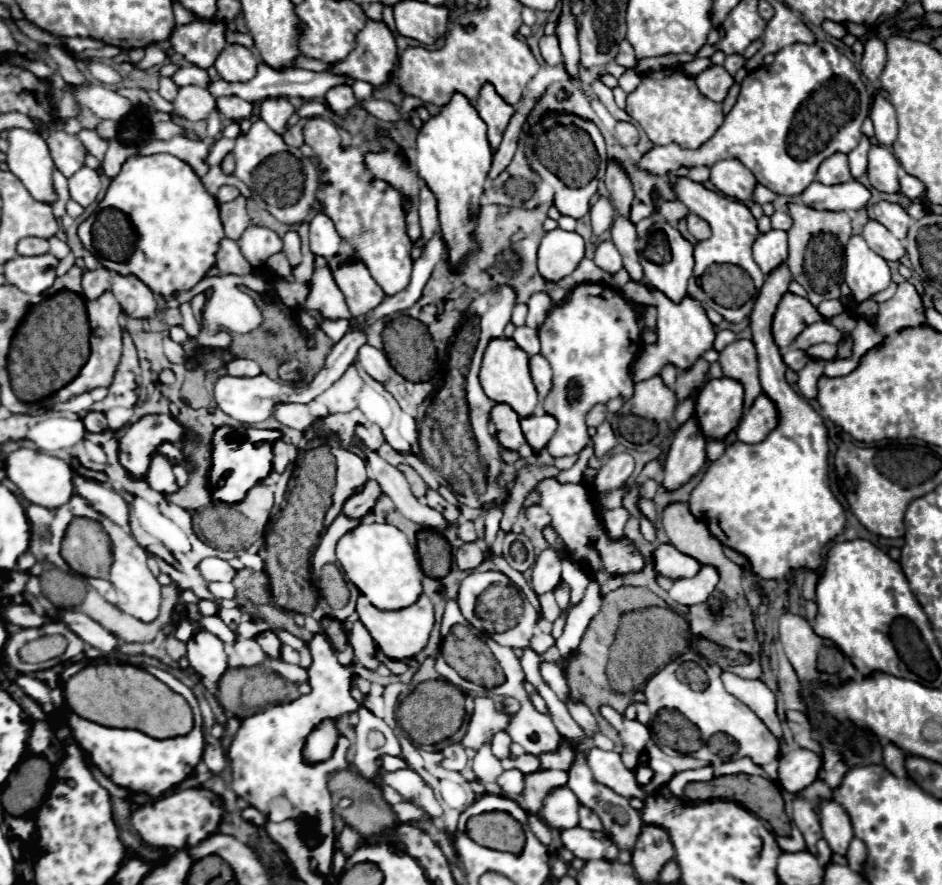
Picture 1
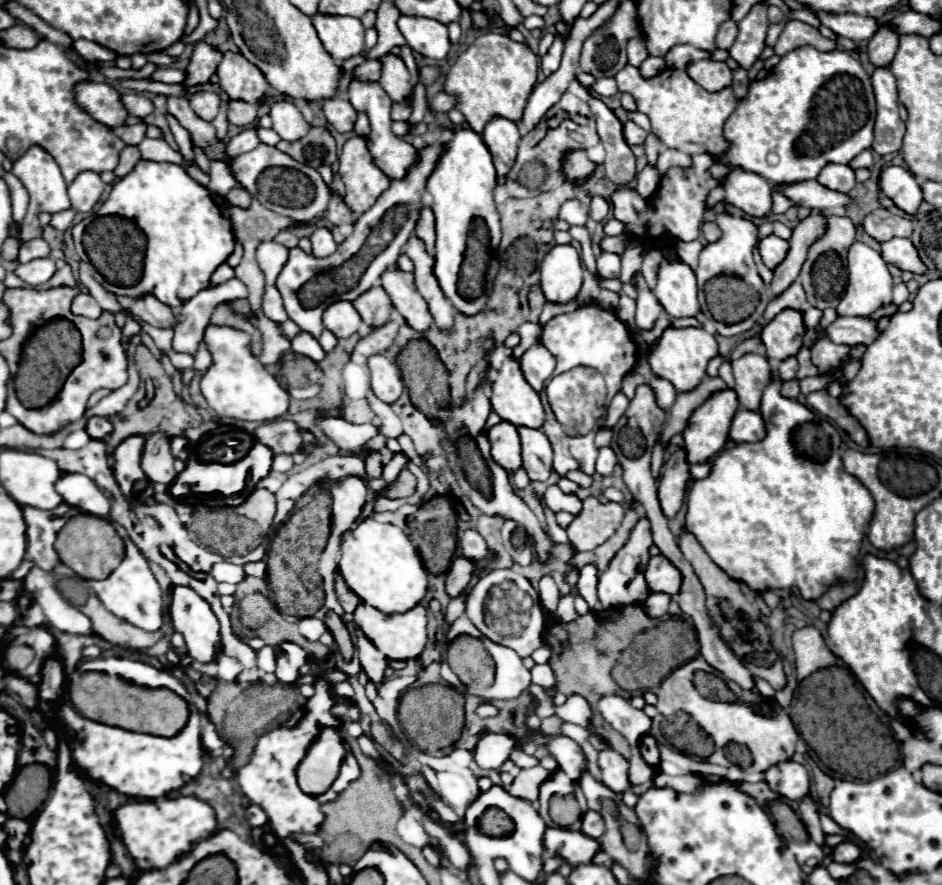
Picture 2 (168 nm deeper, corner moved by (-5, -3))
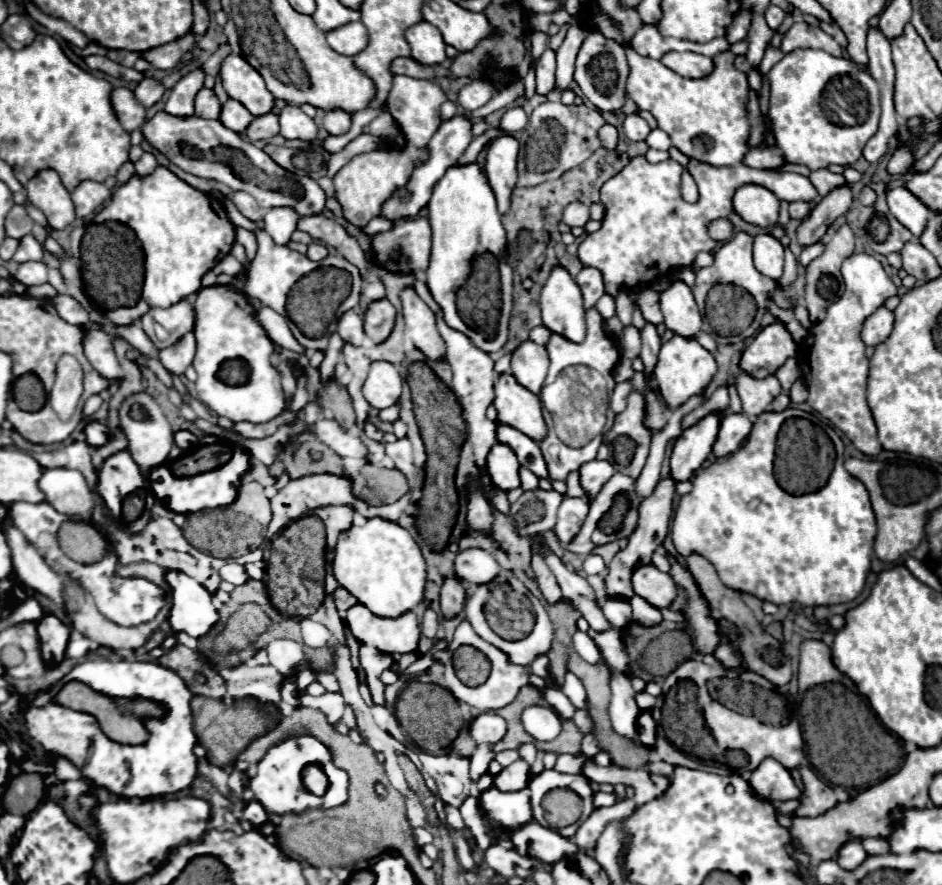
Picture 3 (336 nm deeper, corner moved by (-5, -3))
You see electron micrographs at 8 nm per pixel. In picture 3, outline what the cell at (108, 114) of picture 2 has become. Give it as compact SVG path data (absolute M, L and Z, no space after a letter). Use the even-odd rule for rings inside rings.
M113 88L111 104L113 104L113 110L115 110L115 116L117 116L119 124L127 132L133 132L135 128L139 128L145 122L143 106L135 100L131 90L127 90L127 88Z

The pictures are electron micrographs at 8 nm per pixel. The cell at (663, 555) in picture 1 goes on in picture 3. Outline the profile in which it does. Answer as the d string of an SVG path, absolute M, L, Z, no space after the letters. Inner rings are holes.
M639 566L633 574L633 590L647 602L651 602L657 608L667 608L675 596L677 586L673 578L665 572L661 572L657 566Z

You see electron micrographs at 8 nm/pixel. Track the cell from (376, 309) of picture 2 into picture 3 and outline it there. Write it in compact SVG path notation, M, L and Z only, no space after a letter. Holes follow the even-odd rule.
M387 298L373 300L367 304L367 310L363 312L363 324L365 324L365 334L373 342L383 342L395 324L395 308Z

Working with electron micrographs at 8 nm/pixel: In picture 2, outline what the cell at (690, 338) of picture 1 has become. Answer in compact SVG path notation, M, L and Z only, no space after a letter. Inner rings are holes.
M667 328L663 332L657 348L647 352L647 358L649 358L653 374L659 376L659 378L669 380L675 386L677 392L693 390L705 378L707 364L715 356L717 356L717 342L703 328L681 328L681 330Z

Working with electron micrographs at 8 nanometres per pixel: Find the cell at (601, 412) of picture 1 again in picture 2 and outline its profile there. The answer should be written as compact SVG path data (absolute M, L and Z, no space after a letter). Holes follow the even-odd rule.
M619 392L613 400L611 400L611 404L607 406L607 418L605 418L605 426L607 428L613 428L615 424L617 424L617 420L625 414L625 410L627 410L627 406L629 406L629 398L623 394L623 392Z

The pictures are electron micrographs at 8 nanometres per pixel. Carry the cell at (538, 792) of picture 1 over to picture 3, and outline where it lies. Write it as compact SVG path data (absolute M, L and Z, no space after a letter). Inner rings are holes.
M517 760L511 766L507 766L501 774L495 776L495 788L503 792L523 790L529 784L529 774L531 774L529 764L525 760Z

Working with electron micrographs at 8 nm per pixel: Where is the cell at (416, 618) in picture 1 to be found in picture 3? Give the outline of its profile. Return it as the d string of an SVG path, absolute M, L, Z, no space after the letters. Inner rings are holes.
M355 604L347 612L349 622L345 616L345 626L349 626L351 634L361 644L375 646L391 656L417 652L421 626L415 612L405 612L399 618L381 618L363 604Z

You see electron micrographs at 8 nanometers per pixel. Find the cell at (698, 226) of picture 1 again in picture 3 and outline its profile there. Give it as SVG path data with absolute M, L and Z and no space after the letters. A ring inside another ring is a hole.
M719 218L709 224L709 236L715 242L727 242L731 238L731 234L733 234L733 226L727 218Z

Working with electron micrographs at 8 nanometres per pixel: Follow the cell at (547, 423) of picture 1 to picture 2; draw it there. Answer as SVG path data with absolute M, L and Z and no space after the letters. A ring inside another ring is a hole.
M519 426L517 432L521 438L521 456L527 476L531 480L545 482L551 474L551 460L553 460L553 448L549 446L549 440L541 430Z

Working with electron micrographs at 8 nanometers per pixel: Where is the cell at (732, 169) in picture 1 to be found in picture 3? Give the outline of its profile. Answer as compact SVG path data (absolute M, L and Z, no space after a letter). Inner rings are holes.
M745 184L737 188L733 196L733 210L751 224L761 228L771 228L779 218L779 198L757 184Z

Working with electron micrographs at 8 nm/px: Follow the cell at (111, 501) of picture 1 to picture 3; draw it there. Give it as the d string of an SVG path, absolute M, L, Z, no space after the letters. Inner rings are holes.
M69 468L45 470L39 488L45 492L47 502L61 514L91 520L95 508L95 492L87 486L81 472Z

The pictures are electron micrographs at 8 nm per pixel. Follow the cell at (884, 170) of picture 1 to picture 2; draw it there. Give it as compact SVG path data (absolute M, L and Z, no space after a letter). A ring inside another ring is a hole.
M889 166L881 172L881 192L907 214L917 214L923 202L921 186L907 170L899 166Z

